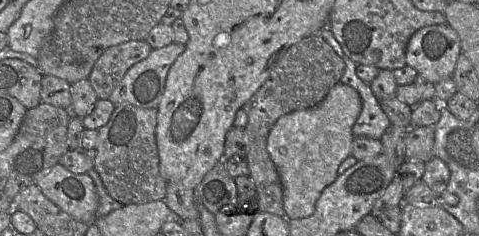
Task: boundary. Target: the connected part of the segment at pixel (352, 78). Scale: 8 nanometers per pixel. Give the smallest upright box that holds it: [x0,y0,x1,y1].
[321,28,391,140]

